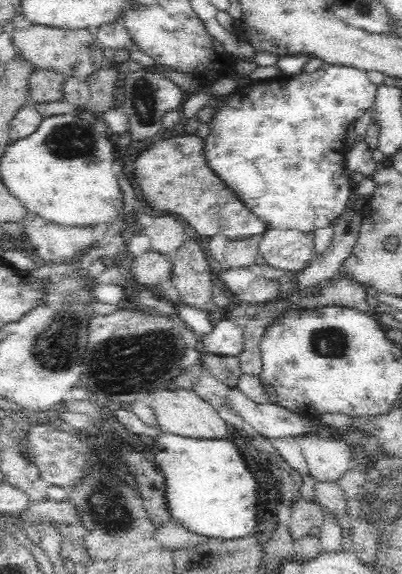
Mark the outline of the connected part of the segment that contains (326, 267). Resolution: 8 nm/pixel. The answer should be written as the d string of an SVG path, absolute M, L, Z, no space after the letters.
M354 209L344 210L344 214L341 214L331 226L334 235L329 246L297 273L295 282L297 292L324 283L338 273L347 256L353 252L353 246L357 244L362 220L363 218Z

